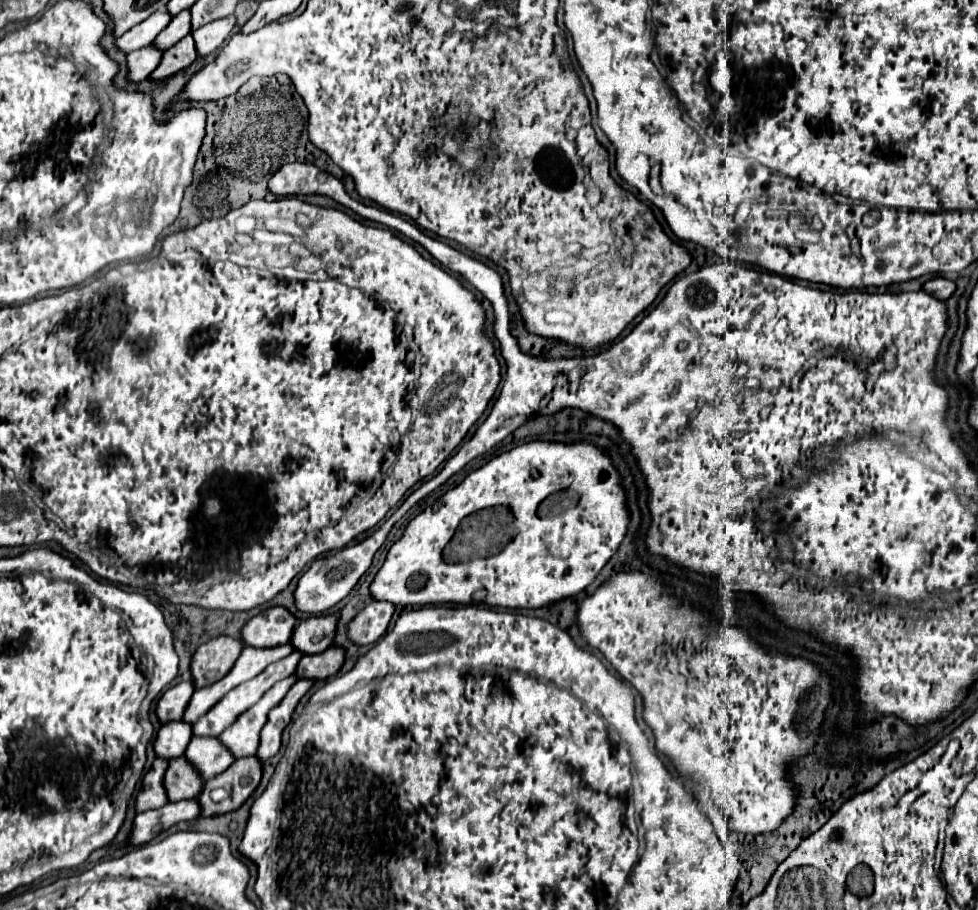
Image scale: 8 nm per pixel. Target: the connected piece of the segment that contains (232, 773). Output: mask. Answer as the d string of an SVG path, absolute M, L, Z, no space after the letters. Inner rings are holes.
M256 756L236 760L226 772L218 774L216 778L204 784L202 792L196 798L202 808L200 816L218 816L240 808L256 790L256 786L260 784L260 778L262 778L262 764L256 762ZM214 788L224 788L230 792L230 796L216 804L210 800L210 792Z

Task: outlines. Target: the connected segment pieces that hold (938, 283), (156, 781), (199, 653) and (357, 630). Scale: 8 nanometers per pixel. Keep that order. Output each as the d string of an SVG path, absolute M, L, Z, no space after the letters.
M934 278L924 284L924 292L932 294L934 298L940 298L940 300L948 300L954 294L954 290L956 290L956 284L946 278Z
M160 758L154 760L152 768L146 772L146 776L142 780L140 794L136 796L136 804L134 804L136 812L146 812L146 810L168 804L168 798L164 794L164 784L162 784L166 768L168 768L168 762L160 762Z
M218 636L198 646L190 662L190 674L194 686L204 688L222 680L234 666L240 652L242 642L230 636Z
M372 602L364 610L360 610L348 624L348 640L358 646L368 646L376 642L380 636L384 636L388 622L394 614L392 604L384 602Z

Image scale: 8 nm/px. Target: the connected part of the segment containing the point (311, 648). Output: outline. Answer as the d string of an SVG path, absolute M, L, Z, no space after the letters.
M312 616L308 620L302 620L290 636L290 644L294 650L300 650L302 654L320 654L324 652L336 632L336 620L338 616Z

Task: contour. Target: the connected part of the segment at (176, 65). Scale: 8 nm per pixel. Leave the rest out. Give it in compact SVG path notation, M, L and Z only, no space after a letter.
M188 34L186 38L182 38L178 44L174 44L172 48L168 48L162 54L160 64L156 66L156 70L148 76L150 80L164 80L174 76L176 72L188 68L192 62L196 60L196 48L194 48L194 40Z

